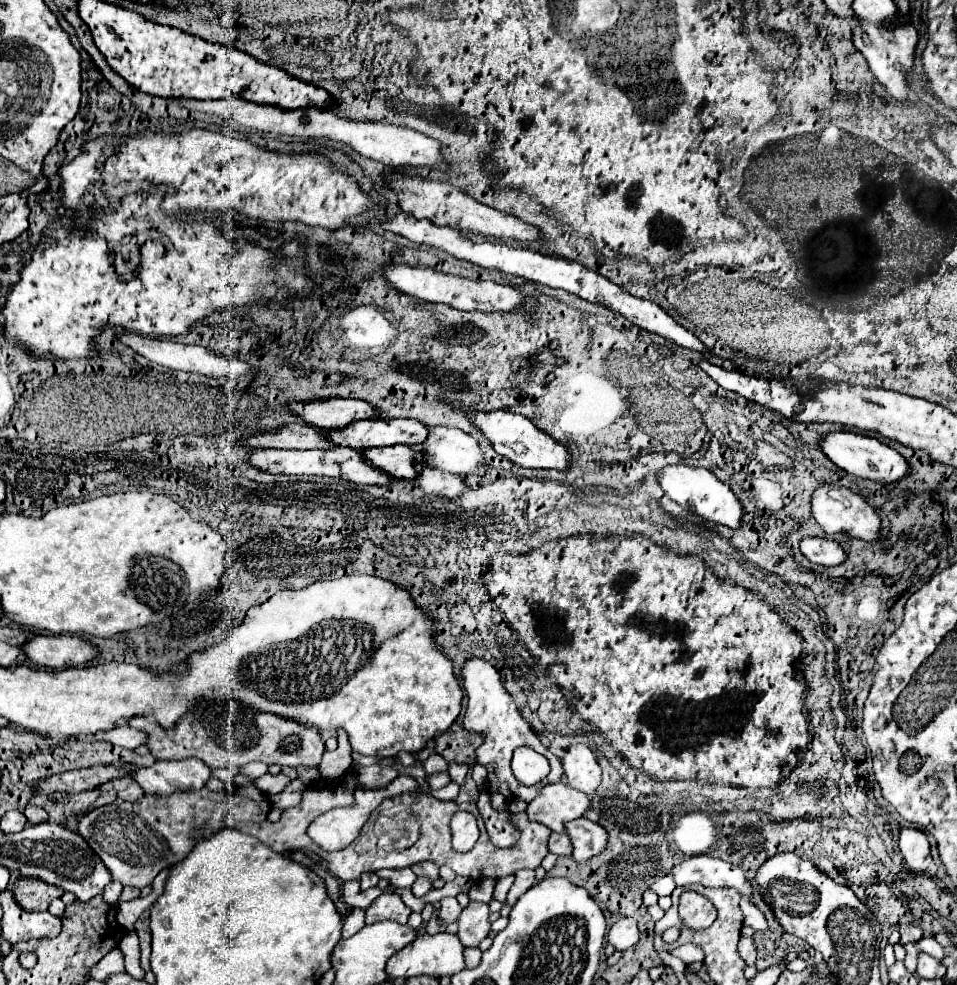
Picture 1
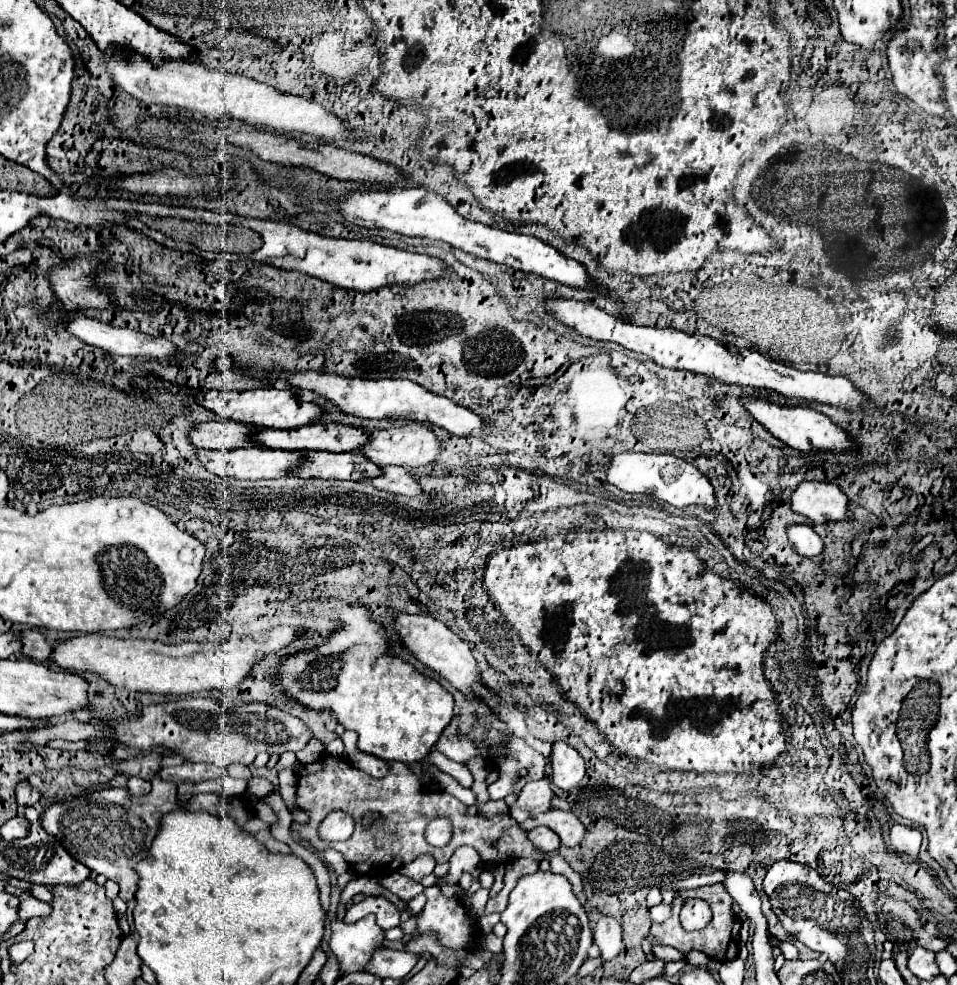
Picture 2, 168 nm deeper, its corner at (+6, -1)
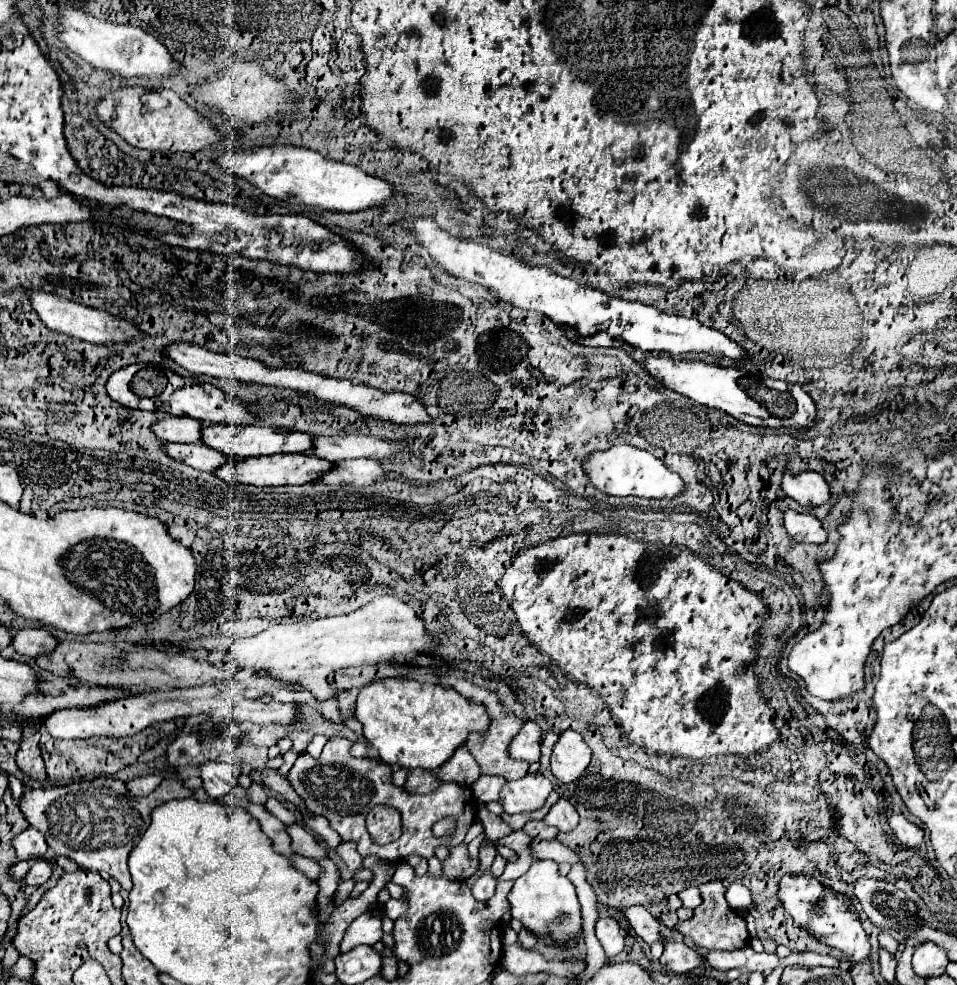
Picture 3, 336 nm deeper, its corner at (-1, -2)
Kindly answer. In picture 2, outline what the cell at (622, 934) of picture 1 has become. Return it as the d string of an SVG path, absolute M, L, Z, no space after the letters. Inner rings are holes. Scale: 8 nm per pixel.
M600 917L592 929L594 943L600 947L600 959L610 961L622 949L622 927L614 917Z

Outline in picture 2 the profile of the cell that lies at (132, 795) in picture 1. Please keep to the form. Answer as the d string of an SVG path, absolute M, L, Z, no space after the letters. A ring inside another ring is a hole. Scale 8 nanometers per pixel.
M130 777L128 779L128 791L130 795L146 795L150 791L150 781L146 779L140 779L140 777Z

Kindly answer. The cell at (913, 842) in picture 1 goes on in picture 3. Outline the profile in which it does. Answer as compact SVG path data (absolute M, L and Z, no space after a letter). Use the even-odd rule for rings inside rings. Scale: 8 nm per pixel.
M893 814L889 818L889 826L895 832L897 840L905 846L905 848L919 848L923 844L923 830L919 826L915 826L913 822L909 822L903 814Z

